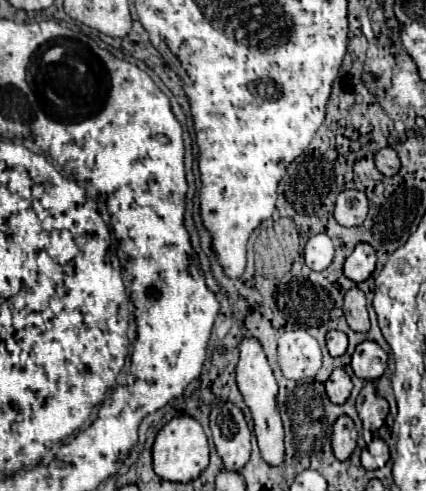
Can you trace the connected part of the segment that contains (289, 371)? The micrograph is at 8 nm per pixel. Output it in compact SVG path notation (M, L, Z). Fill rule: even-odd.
M304 329L286 331L278 339L278 363L288 379L310 379L322 367L318 341Z

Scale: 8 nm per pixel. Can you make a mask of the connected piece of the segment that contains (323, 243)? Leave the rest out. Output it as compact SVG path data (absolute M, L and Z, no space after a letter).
M326 233L312 235L304 247L304 259L306 265L314 271L324 271L334 257L334 245L332 239Z

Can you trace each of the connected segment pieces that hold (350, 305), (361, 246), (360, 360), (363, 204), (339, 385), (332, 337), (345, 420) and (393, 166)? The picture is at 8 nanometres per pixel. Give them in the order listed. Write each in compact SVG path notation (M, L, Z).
M354 287L346 293L344 297L344 317L350 325L350 329L354 331L362 331L366 333L370 329L370 321L368 321L368 309L366 309L366 297L364 293Z
M358 243L344 261L344 275L354 283L366 281L376 267L376 251L368 243Z
M362 341L352 353L352 369L364 381L376 381L388 363L386 351L374 341Z
M348 189L338 195L336 207L334 207L334 219L340 225L344 225L344 227L362 225L366 213L368 213L368 201L362 191Z
M336 367L330 375L330 379L326 381L326 393L330 397L332 403L344 403L348 399L352 391L352 381L348 377L348 373L342 367Z
M328 331L326 335L326 347L332 357L340 357L346 353L348 347L348 337L342 331Z
M346 415L338 417L334 423L334 429L332 429L334 457L340 461L346 461L352 455L352 451L356 449L356 439L358 439L358 431L356 431L354 421Z
M384 147L384 149L376 151L374 161L376 161L376 169L386 177L396 175L398 169L400 169L400 159L398 159L398 155L392 147Z

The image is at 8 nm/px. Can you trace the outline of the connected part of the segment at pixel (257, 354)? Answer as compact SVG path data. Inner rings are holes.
M244 337L238 345L238 351L240 351L240 361L236 365L236 383L240 387L240 393L244 395L246 405L250 407L250 413L254 419L254 433L256 433L262 457L270 465L280 465L280 461L284 459L284 431L282 431L280 411L276 407L278 385L276 385L274 373L270 369L270 363L268 363L258 339Z

